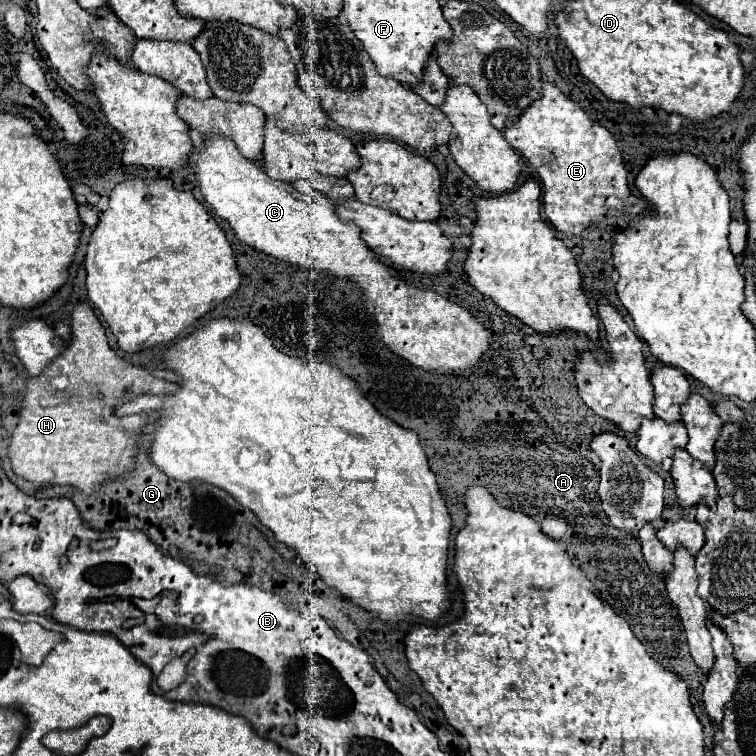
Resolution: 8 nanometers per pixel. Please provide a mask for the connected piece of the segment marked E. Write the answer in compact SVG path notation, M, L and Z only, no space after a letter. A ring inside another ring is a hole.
M542 78L540 98L510 124L504 136L534 166L542 184L544 212L556 230L580 234L590 224L598 224L598 216L604 216L606 210L624 210L634 216L650 210L648 202L634 198L628 188L622 154L614 136L590 120L578 102L566 96L554 82Z

